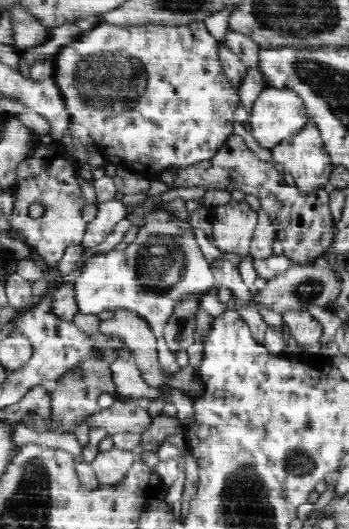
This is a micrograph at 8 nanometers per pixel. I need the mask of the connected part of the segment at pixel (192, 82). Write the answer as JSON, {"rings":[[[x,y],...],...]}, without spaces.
{"rings":[[[202,22],[180,26],[146,25],[146,26],[114,26],[98,23],[92,29],[82,29],[82,33],[74,33],[70,41],[59,49],[52,60],[55,65],[55,84],[58,86],[64,105],[69,113],[70,121],[76,121],[84,126],[97,150],[104,156],[106,162],[124,167],[148,179],[162,169],[175,169],[178,166],[190,165],[210,159],[233,131],[233,115],[240,102],[237,94],[225,76],[221,61],[219,43],[208,34]]]}

